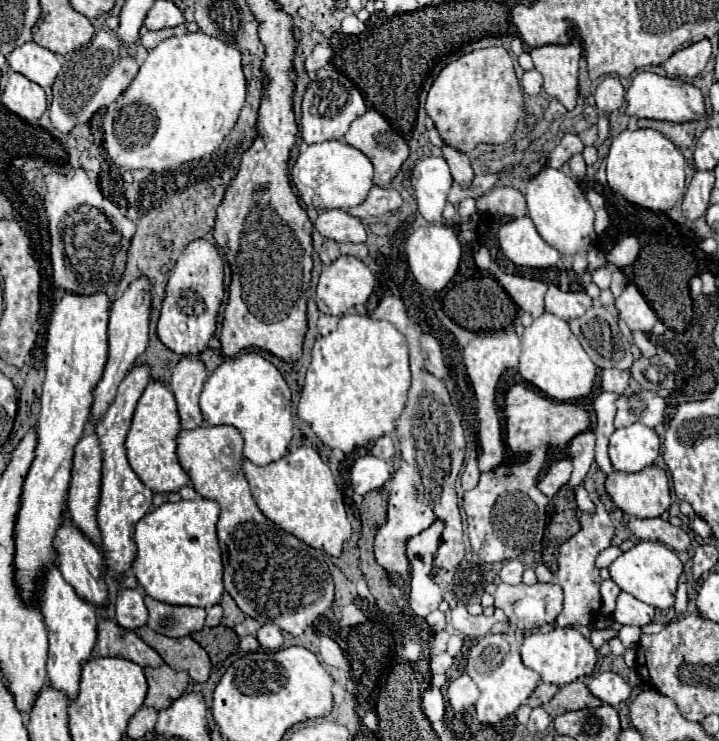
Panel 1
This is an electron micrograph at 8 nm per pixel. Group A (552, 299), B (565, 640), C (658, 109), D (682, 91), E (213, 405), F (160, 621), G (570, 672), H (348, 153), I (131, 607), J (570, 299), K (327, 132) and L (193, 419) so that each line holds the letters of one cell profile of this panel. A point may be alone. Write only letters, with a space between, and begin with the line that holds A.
A J
B G
C D
E
F
H
I
K
L

